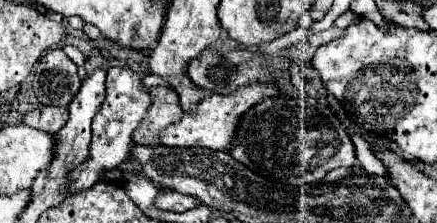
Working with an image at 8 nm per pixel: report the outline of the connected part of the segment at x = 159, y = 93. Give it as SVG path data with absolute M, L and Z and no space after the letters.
M152 87L150 93L152 105L148 107L144 121L136 127L136 133L132 135L132 141L140 145L152 145L152 137L156 137L160 129L172 125L172 121L180 121L180 113L184 113L172 87Z

